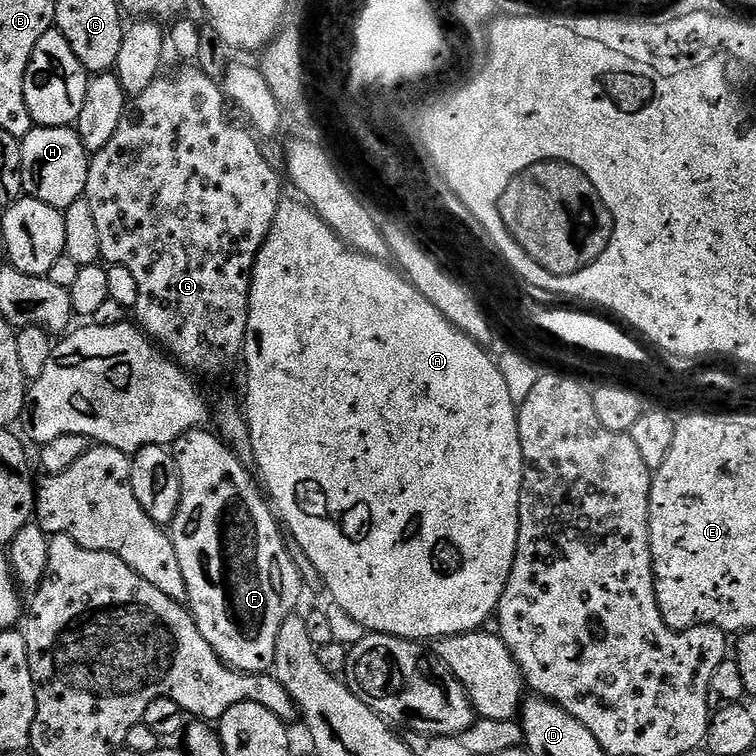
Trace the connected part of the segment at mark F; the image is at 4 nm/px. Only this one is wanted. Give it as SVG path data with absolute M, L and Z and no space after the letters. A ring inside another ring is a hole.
M203 427L193 428L186 435L179 436L174 445L174 455L178 462L178 474L182 478L182 498L178 506L178 514L170 525L170 535L174 542L174 550L178 553L178 562L182 565L182 576L186 578L186 586L188 587L186 604L192 613L192 617L196 620L196 625L202 634L202 638L206 638L206 642L210 642L210 646L214 646L214 650L226 664L229 664L231 668L238 669L240 672L262 672L268 674L274 668L278 634L281 633L284 623L299 609L296 607L300 604L300 595L306 591L304 577L301 576L298 566L288 549L285 529L282 527L269 497L262 491L257 477L250 471L249 465L243 464L236 457L236 453L220 439L215 431L204 431Z

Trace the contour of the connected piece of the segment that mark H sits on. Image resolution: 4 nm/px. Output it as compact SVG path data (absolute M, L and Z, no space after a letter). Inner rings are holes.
M34 126L30 134L22 137L20 145L22 146L22 182L25 193L31 199L46 202L46 206L54 206L61 210L82 199L86 190L90 153L75 127Z

